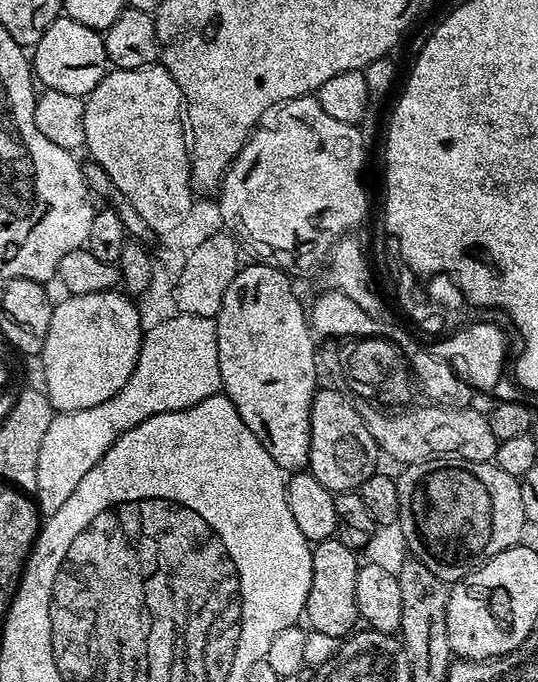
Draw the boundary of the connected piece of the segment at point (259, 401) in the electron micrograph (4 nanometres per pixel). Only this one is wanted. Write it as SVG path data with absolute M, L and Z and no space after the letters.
M245 263L237 272L234 282L230 282L229 288L226 289L226 298L222 298L220 313L214 317L217 326L218 365L221 366L222 392L223 395L230 398L230 402L234 402L234 410L238 410L242 422L246 422L246 426L250 426L250 434L254 434L254 438L258 438L258 442L262 442L266 454L270 454L270 458L274 458L274 462L278 462L278 466L283 468L285 473L291 474L307 469L310 458L310 410L312 409L312 400L318 391L315 344L317 341L314 339L310 320L306 315L306 308L300 305L300 300L296 297L295 290L292 289L293 281L288 273L280 272L269 264L251 263Z

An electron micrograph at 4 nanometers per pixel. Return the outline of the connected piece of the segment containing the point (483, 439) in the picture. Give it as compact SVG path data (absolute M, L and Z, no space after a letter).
M470 406L467 408L412 407L388 410L392 412L383 412L380 408L363 409L366 426L370 434L374 434L374 442L387 459L389 456L390 459L397 460L400 466L407 466L445 458L488 462L495 457L498 441L494 438L494 430L490 430L490 422L485 413L475 412Z

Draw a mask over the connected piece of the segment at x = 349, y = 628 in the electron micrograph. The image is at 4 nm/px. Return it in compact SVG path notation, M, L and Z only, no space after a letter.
M335 538L317 540L312 549L312 577L310 594L306 598L304 616L307 627L318 634L328 634L344 638L357 627L360 620L358 610L358 570L361 561L356 560L357 553Z

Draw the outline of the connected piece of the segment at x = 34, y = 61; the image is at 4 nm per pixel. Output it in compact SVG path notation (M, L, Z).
M63 14L56 17L46 34L42 34L40 41L34 45L30 63L35 79L44 88L62 90L62 94L74 94L81 98L87 97L94 90L94 86L102 82L104 73L110 68L103 35Z

